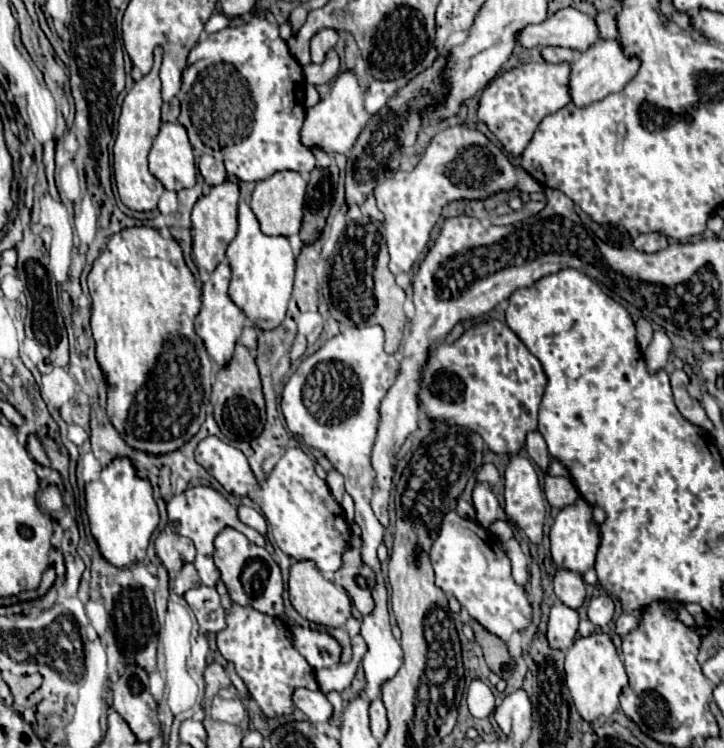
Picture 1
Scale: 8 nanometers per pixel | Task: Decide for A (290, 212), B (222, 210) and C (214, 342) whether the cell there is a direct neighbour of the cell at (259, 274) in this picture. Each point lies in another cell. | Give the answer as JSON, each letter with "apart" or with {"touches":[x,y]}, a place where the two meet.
{"A":{"touches":[259,223]},"B":{"touches":[237,228]},"C":{"touches":[230,295]}}

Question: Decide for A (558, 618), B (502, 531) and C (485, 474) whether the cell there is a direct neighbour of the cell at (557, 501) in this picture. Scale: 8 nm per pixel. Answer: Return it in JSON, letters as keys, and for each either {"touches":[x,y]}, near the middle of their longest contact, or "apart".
{"A":"apart","B":"apart","C":"apart"}

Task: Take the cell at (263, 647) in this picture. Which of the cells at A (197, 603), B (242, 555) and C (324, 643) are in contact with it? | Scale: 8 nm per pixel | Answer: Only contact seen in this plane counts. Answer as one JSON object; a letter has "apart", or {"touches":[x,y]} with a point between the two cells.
{"A":{"touches":[225,622]},"B":{"touches":[256,609]},"C":{"touches":[299,651]}}

